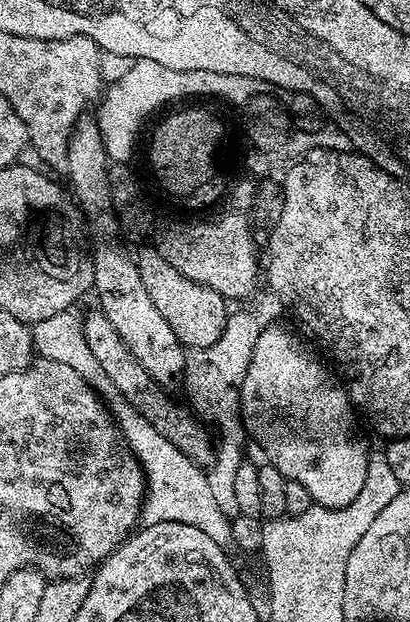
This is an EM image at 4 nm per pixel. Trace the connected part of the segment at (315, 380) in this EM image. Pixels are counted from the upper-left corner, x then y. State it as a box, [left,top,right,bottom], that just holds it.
[240,324,370,509]

